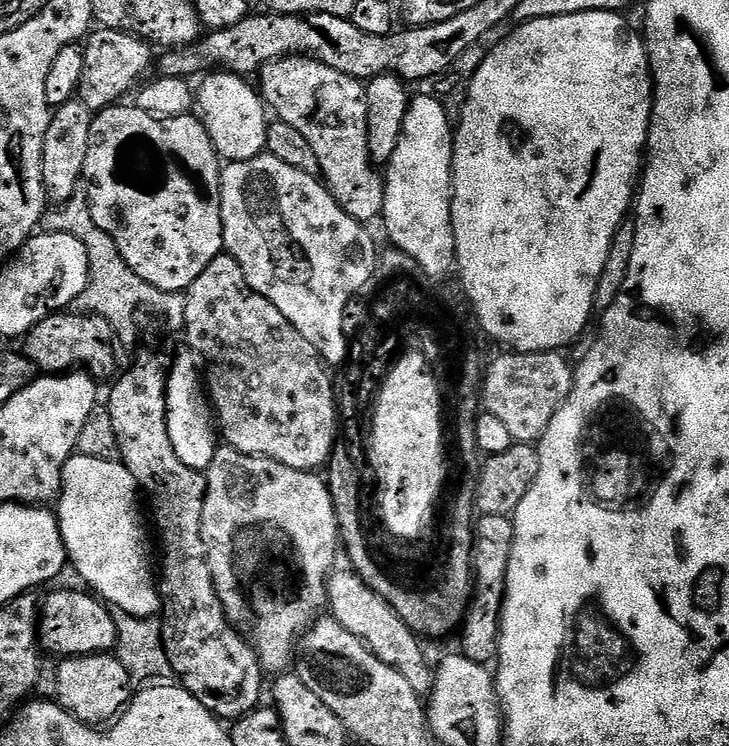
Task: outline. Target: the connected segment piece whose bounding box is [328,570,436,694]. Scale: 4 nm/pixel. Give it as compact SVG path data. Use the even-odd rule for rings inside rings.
M333 571L328 579L328 605L331 619L346 626L346 630L357 636L375 656L382 658L386 666L394 666L394 670L398 670L398 674L402 674L402 678L406 678L406 682L410 682L410 686L414 686L416 692L431 693L436 677L433 665L428 665L428 656L420 645L423 644L421 637L412 632L410 626L402 622L402 618L398 618L387 596L366 586L366 582L356 572L340 571Z

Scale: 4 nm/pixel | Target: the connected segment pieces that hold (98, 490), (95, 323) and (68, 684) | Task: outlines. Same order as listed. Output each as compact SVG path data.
M73 454L64 464L60 486L58 519L71 567L76 567L77 574L89 584L87 587L113 609L141 618L155 617L155 612L157 615L162 608L158 576L154 571L154 560L152 564L152 548L148 545L148 528L140 513L142 492L136 487L130 470L124 463L115 460Z
M75 310L61 311L59 314L42 318L42 322L38 322L24 335L22 344L23 355L44 374L67 374L88 366L84 364L92 364L93 373L117 371L116 332L110 322L101 316L89 316Z
M95 652L89 656L69 656L59 661L56 700L61 708L83 724L104 726L115 721L132 703L133 695L132 675L126 666L122 666L119 655Z

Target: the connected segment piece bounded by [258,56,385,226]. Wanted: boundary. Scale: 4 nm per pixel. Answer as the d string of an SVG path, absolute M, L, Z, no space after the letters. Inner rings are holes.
M284 56L270 62L258 73L258 91L265 105L281 120L290 122L305 136L306 142L318 154L322 179L328 185L338 206L358 223L368 226L371 220L379 221L384 211L385 177L372 159L368 145L368 103L364 97L365 85L353 76L342 74L322 62L307 56Z

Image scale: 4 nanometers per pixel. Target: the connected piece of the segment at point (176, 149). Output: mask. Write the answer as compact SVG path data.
M135 106L124 107L104 108L101 112L95 113L92 118L90 150L86 150L86 166L83 175L86 188L88 184L86 195L90 206L90 214L94 214L94 222L98 222L98 226L102 226L102 230L106 230L106 234L110 234L110 238L114 238L114 246L118 246L118 254L122 254L122 258L126 258L126 266L130 266L130 270L134 270L134 274L138 274L138 278L142 278L142 282L150 282L150 286L154 286L163 292L184 294L187 293L188 288L194 282L194 278L198 278L198 274L202 274L202 270L206 270L206 266L210 266L210 262L214 262L214 258L218 258L224 252L220 201L214 195L213 189L211 192L204 185L210 183L211 180L212 183L219 181L222 159L211 142L210 134L203 119L196 117L195 120L195 115L192 114L157 118Z

